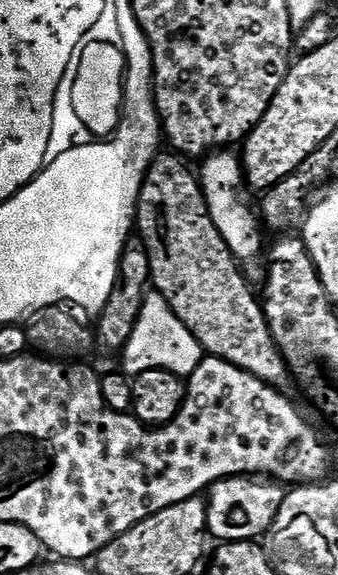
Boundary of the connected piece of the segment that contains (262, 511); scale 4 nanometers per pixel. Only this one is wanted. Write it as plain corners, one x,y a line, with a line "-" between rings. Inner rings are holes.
256,475
227,477
214,482
206,490
207,536
217,537
217,542
256,541
272,529
274,519
284,502
286,489
283,484

